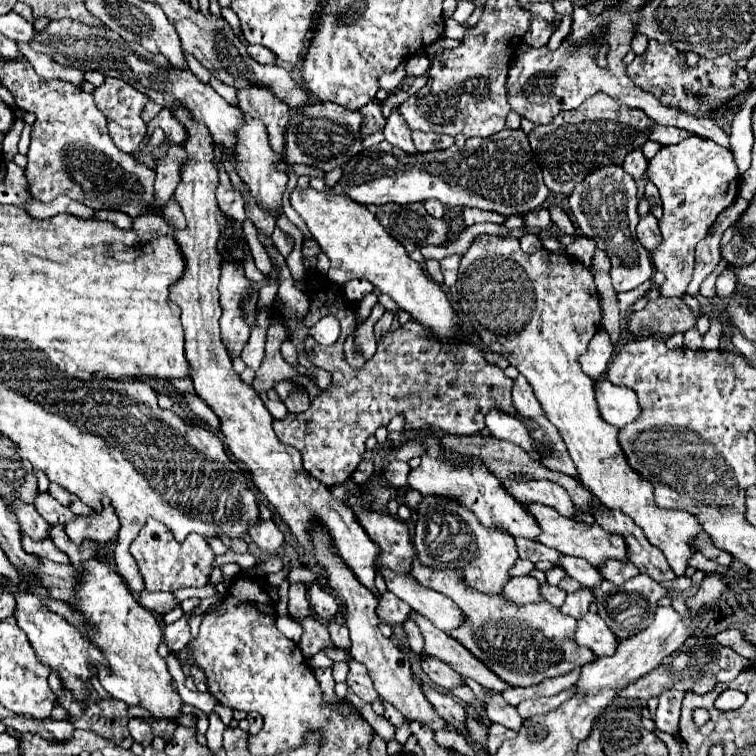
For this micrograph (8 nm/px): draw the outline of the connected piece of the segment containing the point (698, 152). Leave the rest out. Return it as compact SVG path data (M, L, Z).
M689 137L677 145L663 147L653 159L649 159L647 175L659 189L663 203L663 217L659 219L663 243L651 253L655 269L667 277L659 291L663 297L683 297L695 269L695 245L705 239L719 213L737 199L737 165L733 153L715 141Z

